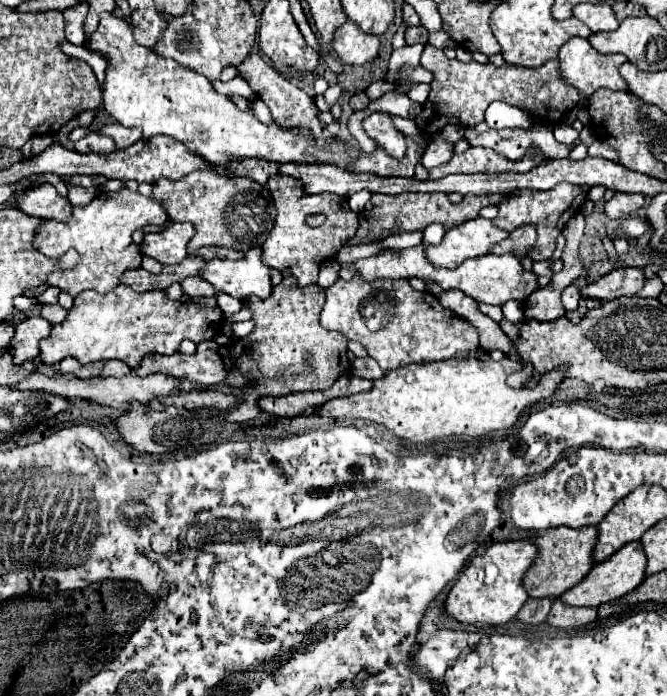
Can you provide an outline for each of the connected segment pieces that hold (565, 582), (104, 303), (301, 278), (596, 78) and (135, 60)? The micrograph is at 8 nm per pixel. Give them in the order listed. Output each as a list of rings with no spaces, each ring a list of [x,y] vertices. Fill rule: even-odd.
[[[587,525],[581,529],[571,529],[571,527],[549,529],[547,535],[535,539],[535,545],[539,547],[539,557],[533,563],[533,567],[529,567],[529,571],[525,573],[525,579],[523,579],[527,593],[531,593],[529,597],[557,599],[567,589],[577,585],[595,565],[593,549],[597,545],[597,537],[599,537],[597,525]]]
[[[119,285],[105,295],[83,291],[75,297],[67,319],[57,323],[53,335],[41,343],[41,361],[53,365],[69,355],[79,363],[121,359],[131,369],[137,369],[145,355],[173,355],[179,351],[183,339],[191,339],[193,343],[209,341],[215,339],[221,327],[223,311],[217,305],[217,297],[183,295],[171,301],[161,289],[137,293],[127,285]]]
[[[273,175],[267,181],[267,187],[273,193],[275,207],[277,207],[277,219],[275,227],[269,233],[269,239],[263,245],[263,263],[283,271],[285,267],[291,267],[291,273],[297,277],[299,285],[311,285],[317,283],[319,267],[325,259],[333,257],[335,251],[343,243],[349,241],[355,235],[357,229],[357,215],[349,209],[347,199],[341,199],[337,195],[321,195],[321,203],[317,205],[317,211],[323,213],[327,219],[321,227],[307,227],[305,225],[305,211],[301,211],[301,187],[295,183],[295,179],[285,175]]]
[[[569,39],[559,49],[561,77],[565,77],[583,95],[591,95],[599,87],[613,91],[627,90],[625,79],[619,75],[619,65],[627,61],[625,55],[603,55],[595,51],[587,39]]]
[[[111,13],[101,15],[97,33],[91,35],[89,47],[101,51],[109,59],[107,77],[105,77],[105,83],[101,89],[105,111],[109,115],[113,115],[121,125],[141,129],[145,141],[153,139],[155,135],[169,135],[169,137],[181,141],[189,153],[205,159],[207,163],[213,163],[215,167],[229,167],[231,163],[237,163],[243,159],[265,159],[265,161],[273,161],[273,163],[287,163],[287,161],[317,163],[317,165],[329,163],[329,165],[337,165],[337,167],[347,165],[347,157],[351,155],[351,147],[347,141],[333,137],[333,139],[327,139],[325,147],[319,147],[313,133],[299,133],[295,129],[281,127],[277,123],[271,123],[271,125],[261,123],[251,111],[241,111],[229,97],[219,95],[215,91],[213,83],[205,75],[197,73],[189,67],[183,67],[173,59],[159,57],[157,53],[149,51],[147,47],[141,47],[133,39],[133,27],[125,19],[113,17]]]

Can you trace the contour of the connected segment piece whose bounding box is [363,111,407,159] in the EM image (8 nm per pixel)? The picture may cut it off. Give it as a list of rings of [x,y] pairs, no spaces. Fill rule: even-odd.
[[[375,111],[369,117],[363,119],[365,133],[379,143],[391,157],[401,159],[407,151],[407,139],[405,135],[393,125],[393,117],[389,113]]]

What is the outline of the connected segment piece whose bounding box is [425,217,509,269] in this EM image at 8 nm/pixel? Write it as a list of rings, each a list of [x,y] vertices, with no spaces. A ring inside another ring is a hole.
[[[477,217],[469,223],[461,223],[461,227],[453,227],[453,231],[447,231],[443,235],[443,241],[435,245],[427,245],[425,251],[429,253],[429,261],[433,261],[435,267],[459,267],[465,259],[475,259],[481,255],[487,255],[489,249],[503,239],[507,239],[509,233],[505,229],[495,227],[489,219]]]

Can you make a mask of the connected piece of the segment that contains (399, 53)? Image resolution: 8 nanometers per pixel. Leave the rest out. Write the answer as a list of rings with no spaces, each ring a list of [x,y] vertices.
[[[405,45],[403,49],[395,49],[391,53],[389,59],[389,73],[387,73],[387,81],[389,83],[397,83],[399,75],[405,67],[419,67],[419,57],[421,57],[423,45]]]

